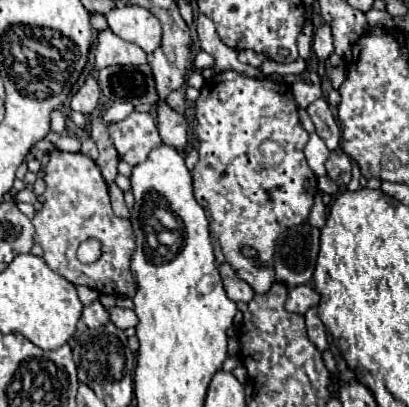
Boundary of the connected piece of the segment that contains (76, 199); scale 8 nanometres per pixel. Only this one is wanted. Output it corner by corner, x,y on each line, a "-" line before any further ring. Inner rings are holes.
53,151
51,161
45,165
43,179
45,179
45,193
43,193
45,201
43,201
43,207
39,211
35,211
33,227
35,227
35,243
39,243
43,247
43,259
49,265
49,269
53,269
57,275
67,279
69,283
85,285
85,287
97,291
99,295
115,295
115,297
133,299
133,295
137,291
137,285
129,271
129,259
131,259
131,253
135,247
133,229
131,229
129,219
121,219
121,217
113,215
111,203
109,203
109,193
107,193
107,183
103,179
97,163
83,153
-
87,239
97,239
103,245
101,257
91,265
83,265
77,259
77,247

